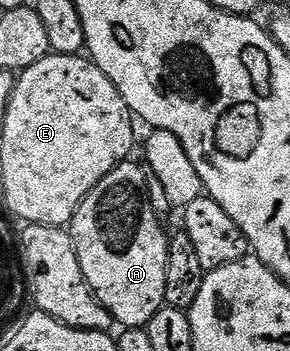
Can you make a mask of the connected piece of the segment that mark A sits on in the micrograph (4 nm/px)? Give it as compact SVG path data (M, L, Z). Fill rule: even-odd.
M131 163L118 164L112 172L105 174L105 178L101 178L101 182L97 182L97 186L93 186L91 193L75 211L69 231L77 250L77 262L81 262L81 274L85 274L91 292L99 299L101 306L109 310L116 325L146 328L148 322L165 307L163 299L169 236L163 233L161 219L147 200L144 169Z

